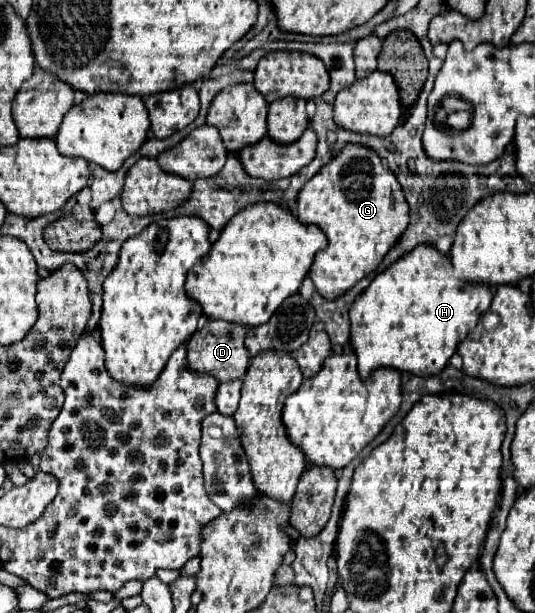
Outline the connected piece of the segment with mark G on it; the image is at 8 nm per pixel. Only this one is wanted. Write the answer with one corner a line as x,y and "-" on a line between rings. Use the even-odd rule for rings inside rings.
354,143
344,145
338,157
332,157
312,179
306,181
306,185
298,193
298,219
306,225
308,223
318,225
328,237
328,249
316,253
310,277
316,289
322,293
322,297
334,299
380,265
382,257
404,233
410,219
410,207
398,179
394,177
394,173
390,173
382,157
378,157
374,149

